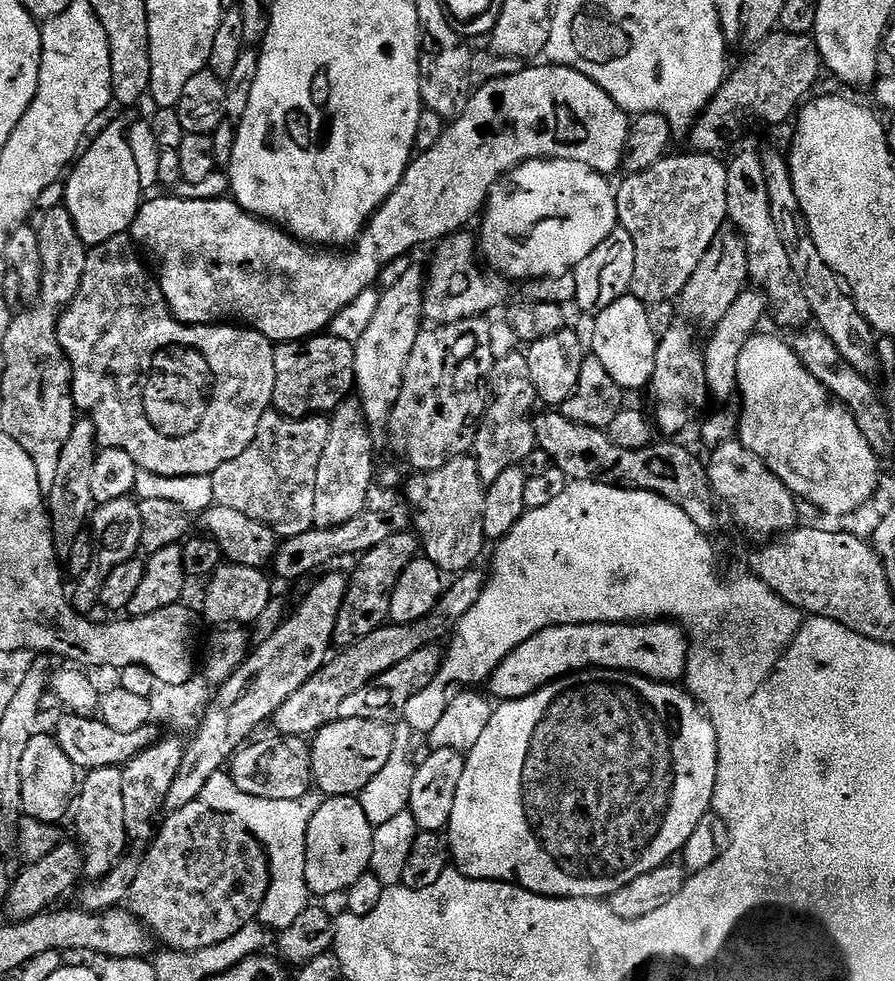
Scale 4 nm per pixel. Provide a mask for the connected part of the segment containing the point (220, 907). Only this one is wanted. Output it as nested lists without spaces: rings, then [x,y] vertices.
[[[200,800],[182,806],[182,810],[168,812],[163,820],[159,825],[160,833],[158,828],[147,845],[148,853],[143,853],[138,878],[134,878],[134,886],[130,886],[128,891],[127,911],[159,943],[161,940],[165,949],[198,951],[226,942],[260,915],[260,907],[270,882],[268,856],[263,846],[236,820],[232,820],[226,813],[216,813]]]

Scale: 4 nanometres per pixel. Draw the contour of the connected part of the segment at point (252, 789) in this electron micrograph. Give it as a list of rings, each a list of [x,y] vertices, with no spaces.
[[[272,735],[245,745],[233,756],[228,772],[242,792],[266,800],[301,801],[311,787],[311,751],[299,736]]]

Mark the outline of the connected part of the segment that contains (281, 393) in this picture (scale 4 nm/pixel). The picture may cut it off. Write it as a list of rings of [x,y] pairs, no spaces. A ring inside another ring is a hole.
[[[317,334],[307,340],[289,340],[275,345],[272,408],[283,416],[299,418],[331,414],[355,389],[353,341],[328,335]]]

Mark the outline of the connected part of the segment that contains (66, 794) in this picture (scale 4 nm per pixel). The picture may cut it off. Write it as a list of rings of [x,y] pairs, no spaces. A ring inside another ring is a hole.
[[[37,734],[30,738],[30,746],[26,746],[26,754],[22,754],[22,812],[27,819],[40,820],[43,824],[59,825],[59,820],[69,815],[78,792],[78,769],[62,754],[55,735]]]

